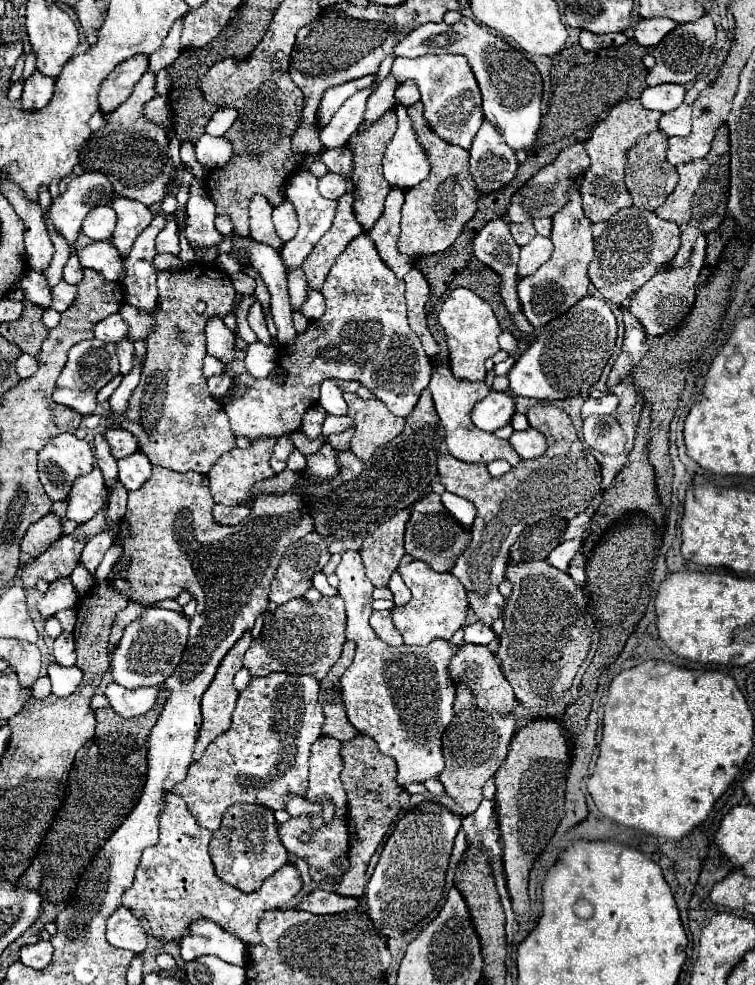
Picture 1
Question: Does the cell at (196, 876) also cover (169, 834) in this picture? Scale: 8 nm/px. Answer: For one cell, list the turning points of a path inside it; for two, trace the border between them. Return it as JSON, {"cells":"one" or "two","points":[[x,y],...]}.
{"cells":"one","points":[[189,865]]}

